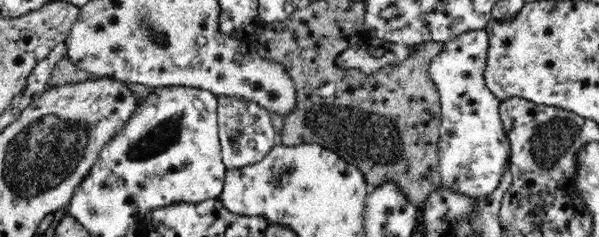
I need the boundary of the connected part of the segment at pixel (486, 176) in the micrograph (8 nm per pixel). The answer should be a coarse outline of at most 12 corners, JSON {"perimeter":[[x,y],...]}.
{"perimeter":[[484,28],[443,45],[441,185],[497,189],[510,157]]}

